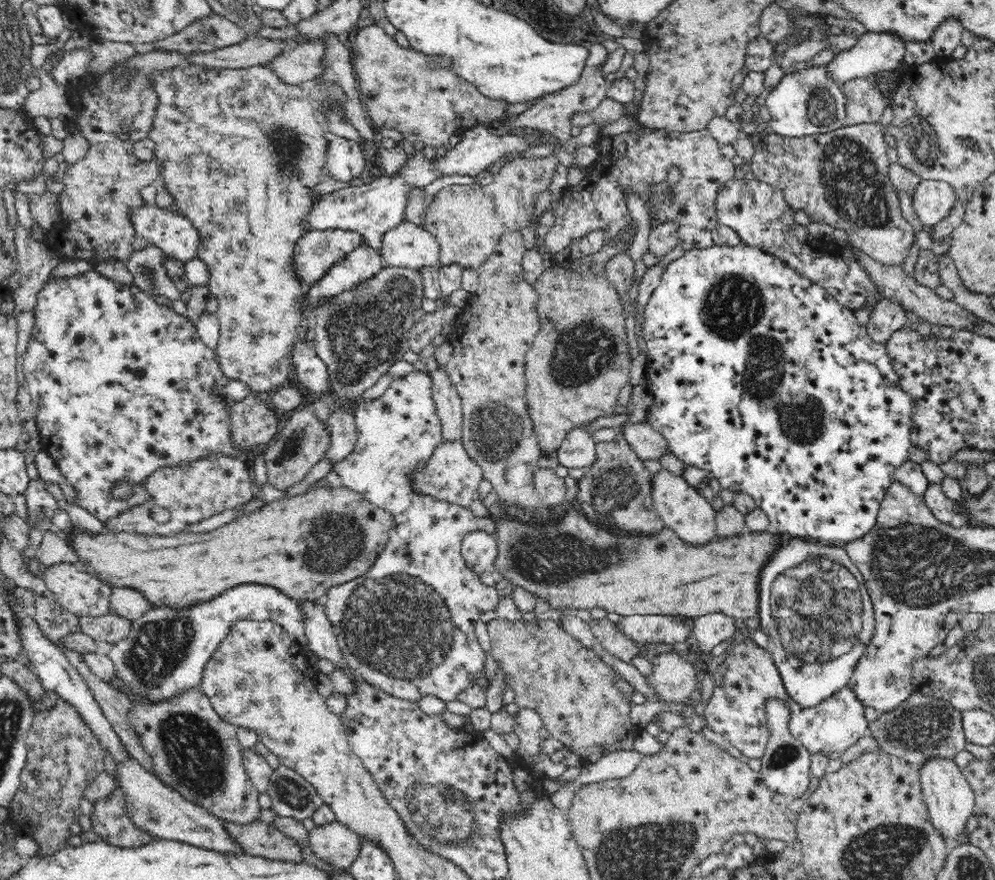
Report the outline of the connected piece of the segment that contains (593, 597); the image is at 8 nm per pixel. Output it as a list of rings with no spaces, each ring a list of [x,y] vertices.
[[[572,510],[562,517],[560,522],[555,525],[541,524],[528,526],[514,521],[502,521],[498,526],[497,538],[499,553],[496,557],[493,570],[497,571],[501,578],[509,581],[513,587],[522,586],[529,590],[534,597],[540,596],[544,600],[548,600],[552,608],[571,608],[572,611],[591,608],[604,608],[608,612],[616,612],[622,616],[630,615],[650,615],[650,614],[669,614],[670,616],[685,616],[685,618],[698,618],[714,612],[721,612],[727,614],[732,618],[744,619],[754,618],[759,616],[759,582],[761,581],[762,569],[765,569],[765,564],[773,557],[773,554],[779,549],[781,545],[782,535],[774,530],[764,531],[761,533],[746,532],[730,538],[714,539],[705,545],[692,545],[680,538],[669,528],[664,527],[658,534],[650,535],[626,535],[622,531],[619,534],[605,532],[604,529],[594,525],[592,521],[588,521],[582,513]]]

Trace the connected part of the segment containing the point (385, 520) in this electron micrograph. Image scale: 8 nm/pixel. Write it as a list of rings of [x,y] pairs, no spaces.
[[[342,485],[334,488],[332,486],[317,487],[309,490],[306,494],[298,495],[290,498],[282,498],[264,505],[260,510],[254,511],[249,515],[240,516],[236,519],[230,519],[228,524],[212,530],[212,532],[194,533],[190,530],[179,532],[175,535],[158,536],[149,534],[138,534],[128,532],[110,532],[103,530],[98,533],[90,533],[82,530],[83,528],[71,526],[69,529],[65,528],[64,533],[68,535],[68,541],[78,557],[78,562],[82,563],[83,570],[94,575],[103,582],[106,582],[110,587],[124,587],[130,588],[142,593],[146,600],[150,602],[151,608],[168,607],[170,609],[185,609],[192,605],[197,605],[201,602],[209,601],[222,594],[225,590],[246,584],[246,582],[258,582],[266,586],[273,586],[281,590],[284,594],[290,595],[290,598],[298,599],[301,602],[304,600],[323,600],[328,589],[334,588],[336,585],[343,585],[345,582],[350,582],[355,578],[361,577],[374,564],[378,555],[384,550],[389,537],[393,535],[393,528],[395,525],[394,515],[383,508],[373,505],[368,502],[362,494],[354,490],[346,488]]]

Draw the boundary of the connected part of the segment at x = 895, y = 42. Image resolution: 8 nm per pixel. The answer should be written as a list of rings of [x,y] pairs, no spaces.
[[[866,32],[858,36],[856,44],[848,50],[836,53],[833,59],[826,64],[828,77],[842,87],[845,82],[852,79],[866,79],[870,75],[890,74],[894,72],[905,60],[905,42],[895,32]]]

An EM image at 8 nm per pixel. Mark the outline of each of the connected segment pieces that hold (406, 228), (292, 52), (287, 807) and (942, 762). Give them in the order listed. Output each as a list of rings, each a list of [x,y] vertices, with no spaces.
[[[408,220],[402,221],[384,234],[380,256],[388,267],[440,267],[440,248],[436,238]]]
[[[322,39],[296,44],[271,60],[268,66],[286,84],[299,85],[318,79],[325,70],[326,47]]]
[[[280,764],[273,771],[270,786],[271,808],[276,815],[303,821],[313,818],[313,812],[323,804],[314,786],[296,771]]]
[[[932,759],[919,768],[919,779],[928,818],[934,829],[950,847],[966,843],[968,835],[966,821],[973,814],[975,795],[961,769],[953,759]]]

